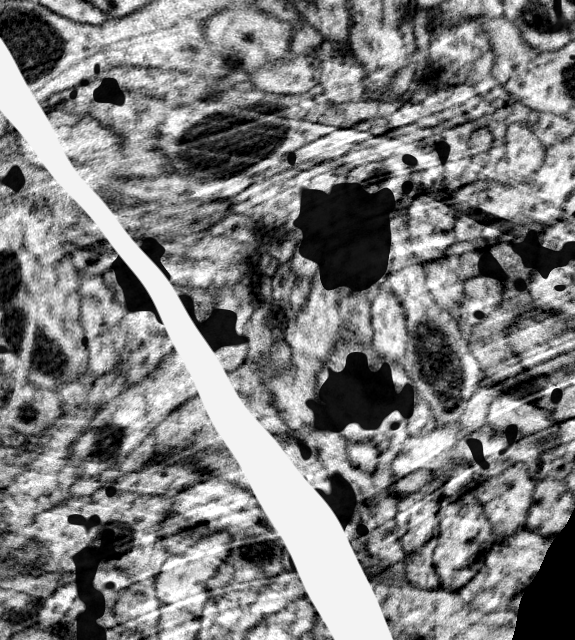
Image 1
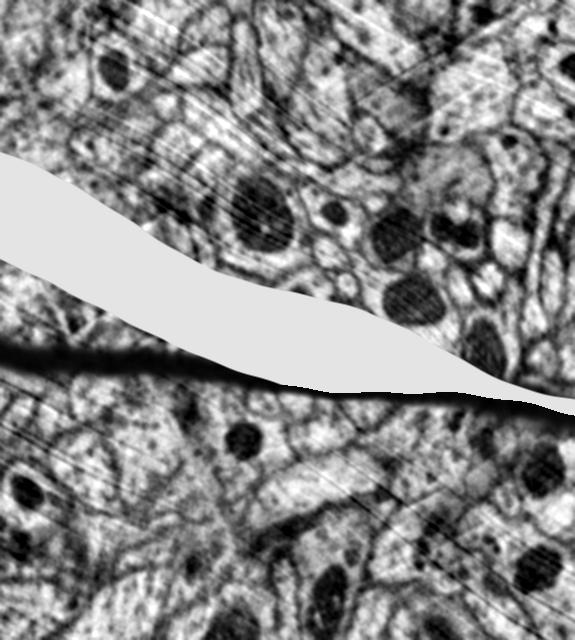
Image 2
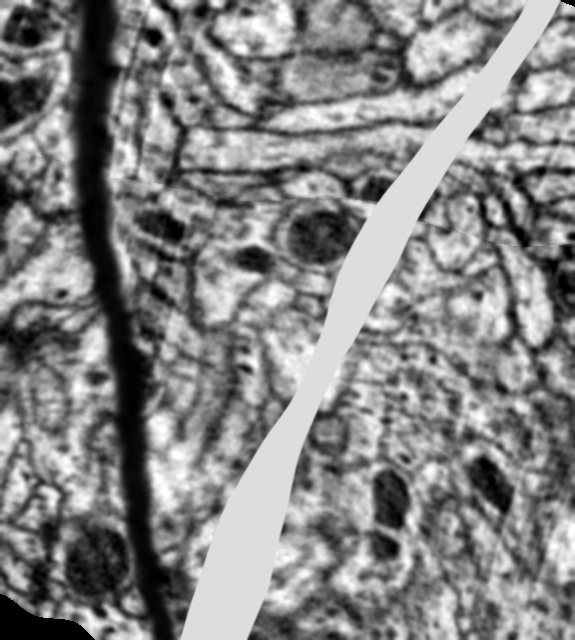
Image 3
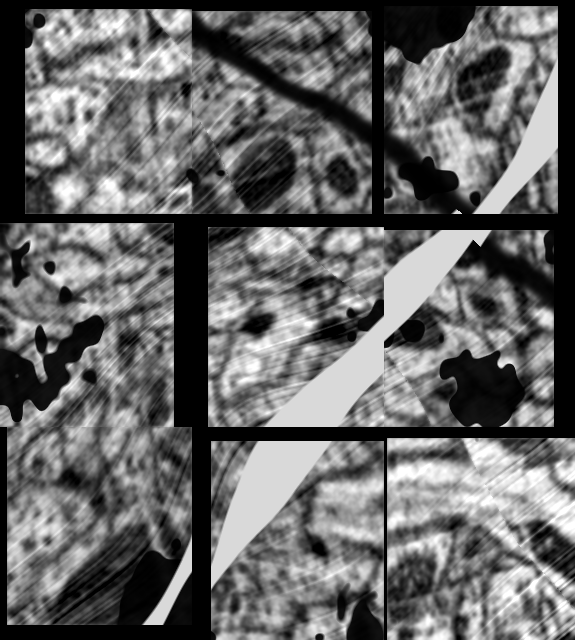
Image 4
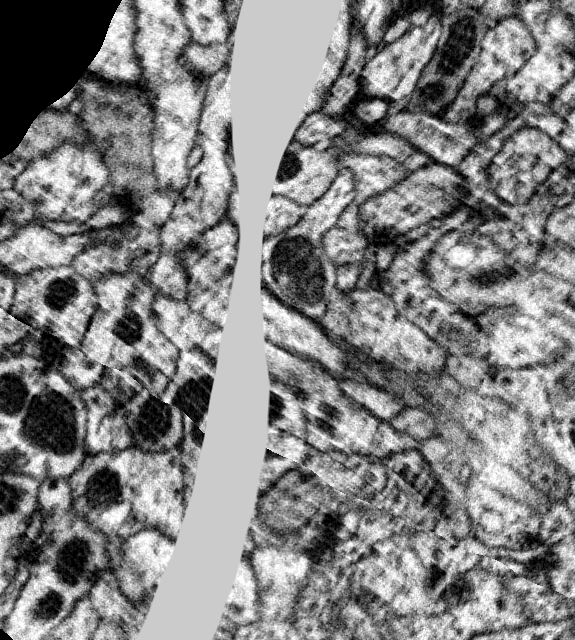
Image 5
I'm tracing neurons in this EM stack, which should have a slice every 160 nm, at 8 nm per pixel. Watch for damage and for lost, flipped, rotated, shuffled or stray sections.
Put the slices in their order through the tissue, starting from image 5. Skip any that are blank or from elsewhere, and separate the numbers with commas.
5, 3, 1, 4, 2

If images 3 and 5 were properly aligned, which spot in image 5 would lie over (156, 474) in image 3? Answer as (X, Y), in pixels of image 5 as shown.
(490, 486)

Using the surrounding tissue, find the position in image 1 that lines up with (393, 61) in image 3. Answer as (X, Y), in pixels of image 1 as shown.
(540, 399)

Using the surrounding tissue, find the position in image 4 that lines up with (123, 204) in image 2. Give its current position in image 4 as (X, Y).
(182, 149)

